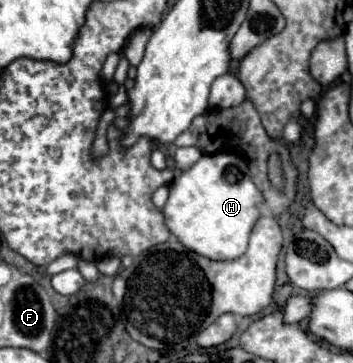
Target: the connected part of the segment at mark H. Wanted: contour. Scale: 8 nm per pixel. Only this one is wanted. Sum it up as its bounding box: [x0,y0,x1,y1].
[163,153,263,261]

